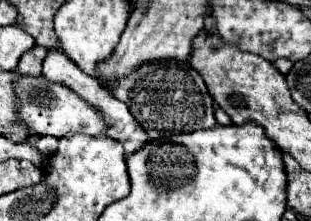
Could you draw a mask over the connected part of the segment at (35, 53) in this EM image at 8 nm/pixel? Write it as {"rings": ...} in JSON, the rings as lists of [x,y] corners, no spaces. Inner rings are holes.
{"rings":[[[36,45],[32,47],[22,59],[20,59],[20,65],[18,65],[18,71],[20,73],[26,73],[26,75],[40,75],[42,73],[42,59],[46,57],[46,51],[44,47]]]}

